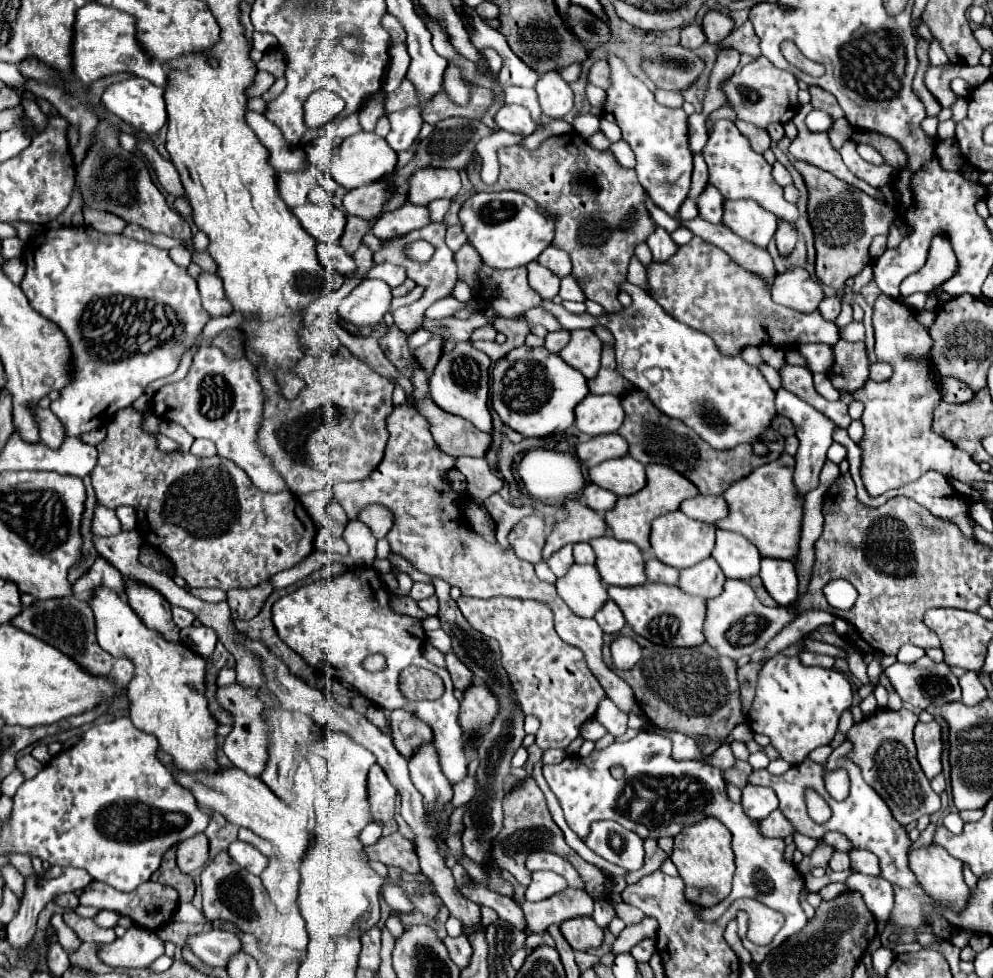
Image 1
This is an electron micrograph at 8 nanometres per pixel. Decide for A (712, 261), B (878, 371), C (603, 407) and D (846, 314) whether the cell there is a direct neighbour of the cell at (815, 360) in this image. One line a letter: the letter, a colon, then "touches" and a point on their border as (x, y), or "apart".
A: touches (811, 343)
B: apart
C: apart
D: apart

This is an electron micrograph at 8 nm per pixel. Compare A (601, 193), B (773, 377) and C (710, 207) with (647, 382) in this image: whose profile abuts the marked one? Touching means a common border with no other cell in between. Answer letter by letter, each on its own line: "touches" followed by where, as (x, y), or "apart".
A: touches (614, 312)
B: touches (765, 378)
C: apart

